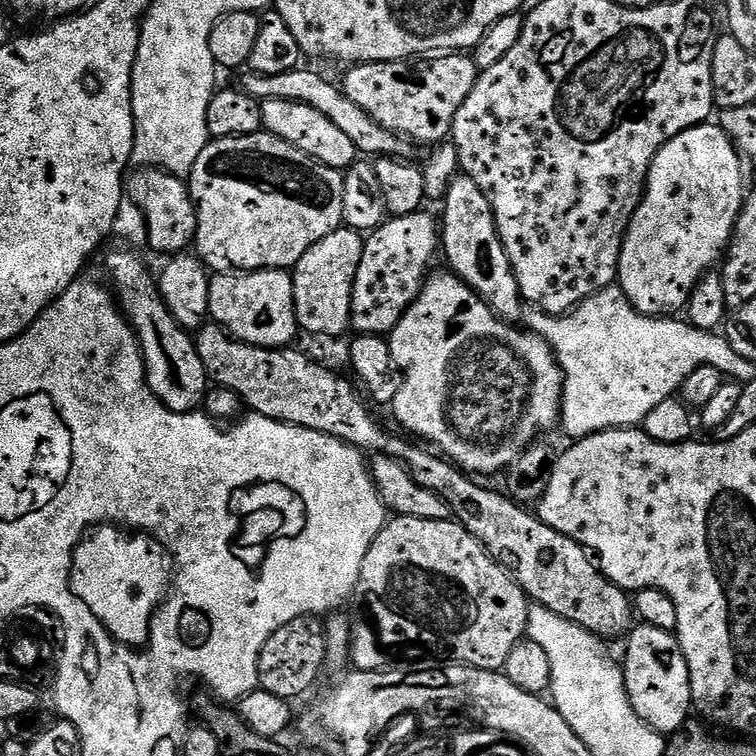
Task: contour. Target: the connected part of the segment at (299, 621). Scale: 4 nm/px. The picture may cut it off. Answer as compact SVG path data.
M313 614L294 618L294 622L286 622L262 646L262 654L258 658L259 687L278 698L292 702L295 696L308 692L312 683L326 668L326 638L324 637L325 621Z

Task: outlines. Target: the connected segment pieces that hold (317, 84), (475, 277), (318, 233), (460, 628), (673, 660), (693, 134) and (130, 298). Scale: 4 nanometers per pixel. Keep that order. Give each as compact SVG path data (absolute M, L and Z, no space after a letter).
M307 66L295 68L286 74L263 76L257 72L249 71L247 75L238 81L239 87L246 94L250 94L255 100L261 102L265 100L289 100L290 102L302 102L306 106L314 106L314 110L318 110L318 114L326 114L326 118L330 118L330 122L334 122L334 126L338 126L338 130L342 130L342 134L346 134L346 138L350 138L350 142L354 142L357 153L368 158L411 157L408 155L411 154L413 145L407 139L401 138L386 126L374 122L374 118L370 118L370 114L366 114L366 110L362 110L362 106L350 102L343 87L337 83L334 85L328 80L323 80L318 73L311 72Z
M461 174L453 179L442 201L442 231L440 242L442 256L448 259L447 267L470 290L474 290L496 312L501 320L516 322L526 307L520 295L520 283L512 269L504 244L500 241L500 229L496 223L493 201L480 189L472 176Z
M261 130L249 136L222 136L209 139L208 145L202 150L202 154L198 154L198 162L194 162L192 175L187 177L186 183L188 193L192 196L192 205L196 208L194 252L216 274L229 270L260 272L264 268L291 270L296 267L296 264L302 258L302 254L306 254L306 250L310 250L310 246L322 242L322 238L326 238L326 234L330 234L335 228L341 227L342 224L344 172L339 168L331 168L314 158L310 158L310 154L290 146L290 142L272 135L267 130Z
M393 515L384 529L374 538L370 550L366 550L366 558L362 558L362 570L356 583L356 590L350 604L356 609L350 612L352 625L352 646L350 660L357 672L384 672L388 669L407 668L409 666L447 666L465 664L486 671L503 669L506 658L510 658L510 650L519 640L525 639L528 630L528 605L530 601L516 585L516 581L499 562L493 560L485 548L455 519L427 520L426 518L410 518Z
M640 622L631 629L627 640L628 649L624 652L622 667L630 706L634 706L638 718L642 718L642 722L646 722L646 726L655 732L676 732L687 722L694 708L690 670L676 633L658 630L658 626Z
M705 122L680 132L658 150L648 171L644 199L632 215L620 251L618 287L639 312L668 318L679 313L676 312L679 308L680 311L687 309L688 298L700 280L723 261L728 243L732 241L736 219L744 207L746 187L743 167L740 153L716 122Z
M112 252L104 260L104 268L112 279L118 307L130 321L132 330L140 341L144 356L144 370L148 373L148 385L171 412L195 412L203 405L209 392L210 381L202 358L198 358L195 339L176 321L160 293L154 272L144 265L140 256L132 252Z

